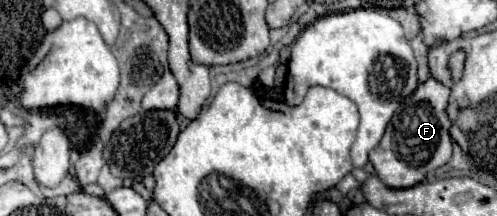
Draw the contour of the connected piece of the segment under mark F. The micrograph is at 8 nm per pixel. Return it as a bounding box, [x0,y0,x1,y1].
[370,78,452,188]

